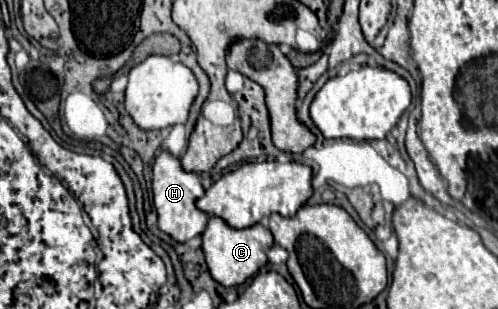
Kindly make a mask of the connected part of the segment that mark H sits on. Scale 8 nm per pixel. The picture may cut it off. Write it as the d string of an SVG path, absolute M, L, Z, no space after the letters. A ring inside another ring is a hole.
M168 151L160 153L154 161L154 177L152 177L152 191L154 191L154 207L158 213L158 229L168 233L178 243L186 243L192 237L200 235L206 229L208 215L196 209L196 199L204 195L200 175L198 173L186 173L180 165L178 157L172 157Z

